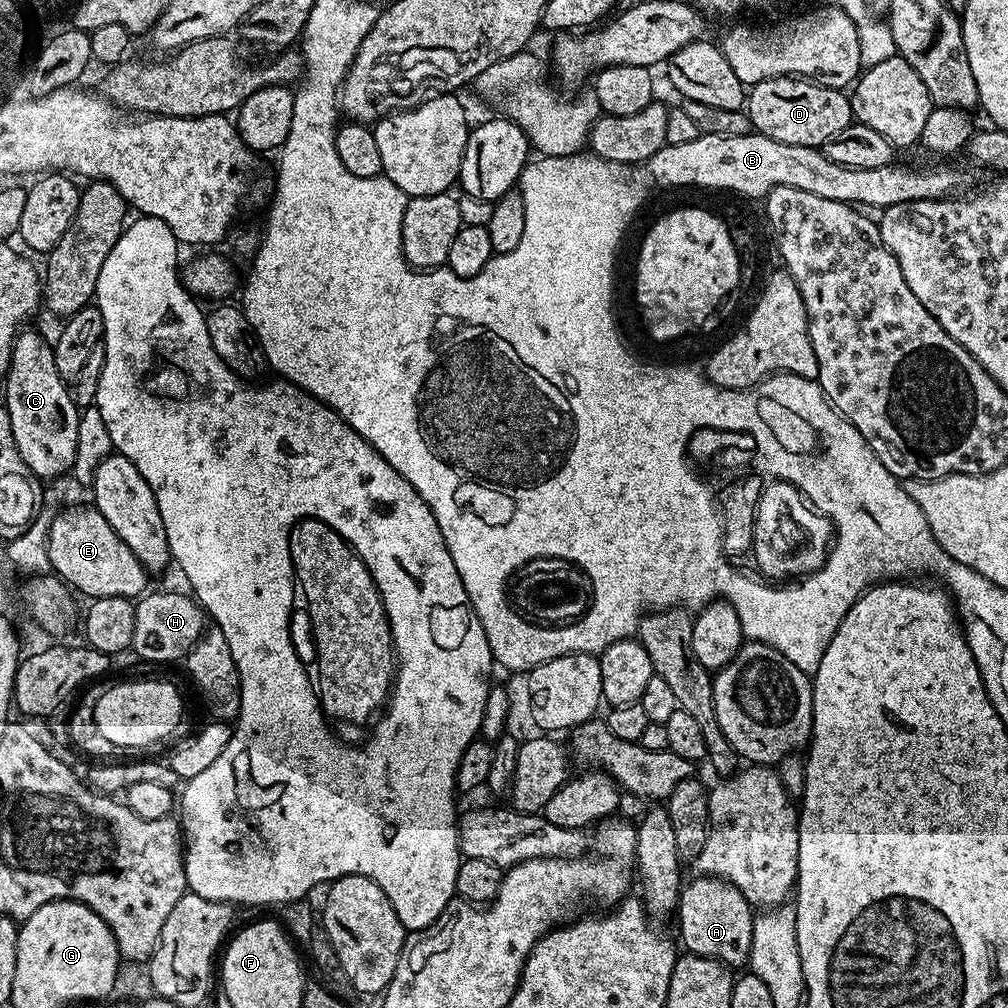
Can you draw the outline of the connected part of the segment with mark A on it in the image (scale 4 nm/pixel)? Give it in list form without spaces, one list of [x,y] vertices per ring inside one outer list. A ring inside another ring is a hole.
[[[697,875],[680,889],[680,903],[676,905],[674,919],[680,923],[680,940],[685,953],[718,960],[732,970],[740,970],[748,964],[751,954],[751,938],[754,928],[753,905],[749,904],[732,884],[717,876]]]

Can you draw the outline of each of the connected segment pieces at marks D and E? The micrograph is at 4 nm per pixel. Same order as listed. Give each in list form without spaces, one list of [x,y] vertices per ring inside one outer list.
[[[779,76],[751,85],[746,96],[746,113],[753,129],[763,136],[794,146],[820,148],[834,134],[854,122],[852,102],[847,91],[828,88],[815,80]]]
[[[95,506],[61,507],[57,512],[48,528],[48,563],[55,575],[87,598],[117,596],[132,600],[145,595],[149,573]]]

